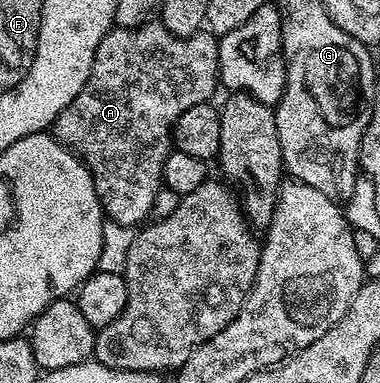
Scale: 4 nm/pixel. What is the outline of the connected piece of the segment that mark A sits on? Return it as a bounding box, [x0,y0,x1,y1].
[53,21,219,228]

